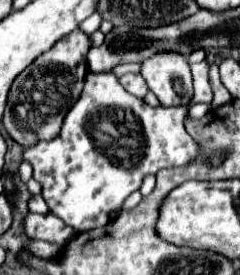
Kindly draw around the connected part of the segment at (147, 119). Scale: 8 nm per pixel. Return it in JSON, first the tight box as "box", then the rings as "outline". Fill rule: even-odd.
{"box":[24,73,202,231],"outline":[[[88,73],[84,91],[68,111],[60,135],[52,141],[40,141],[24,151],[24,159],[34,167],[34,179],[42,185],[42,197],[48,203],[50,213],[60,217],[76,231],[102,227],[110,221],[110,211],[118,209],[132,191],[140,189],[144,175],[156,173],[164,167],[188,165],[196,157],[196,151],[202,153],[202,147],[184,129],[186,113],[188,109],[182,109],[182,105],[150,107],[142,99],[130,95],[118,83],[114,73]]]}

